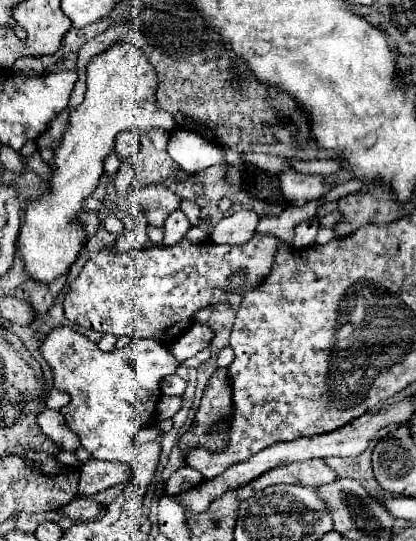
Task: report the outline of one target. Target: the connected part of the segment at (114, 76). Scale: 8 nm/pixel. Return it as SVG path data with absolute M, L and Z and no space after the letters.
M122 43L122 45L114 45L112 49L102 51L100 55L92 57L92 61L88 63L86 75L88 79L86 79L84 101L68 117L68 127L58 147L54 149L54 159L50 165L50 179L46 181L46 191L40 193L34 201L28 201L22 227L20 227L20 235L16 241L18 255L24 261L24 271L28 279L38 281L38 283L52 283L54 279L68 273L74 261L78 259L78 253L82 251L84 239L86 239L86 229L84 229L84 223L80 221L80 215L84 213L84 199L88 199L94 193L94 189L100 183L100 177L104 175L102 161L106 155L112 153L114 137L126 129L130 131L144 131L152 127L162 127L166 131L176 129L176 121L164 117L164 113L156 109L156 97L154 97L156 73L152 73L148 59L138 47L130 43Z

